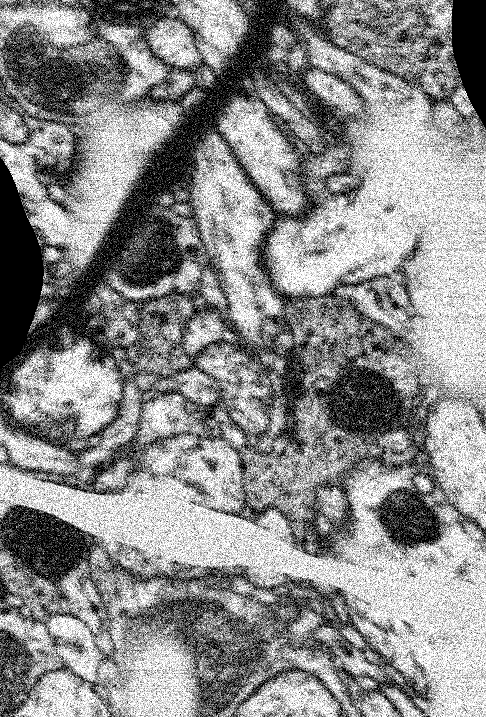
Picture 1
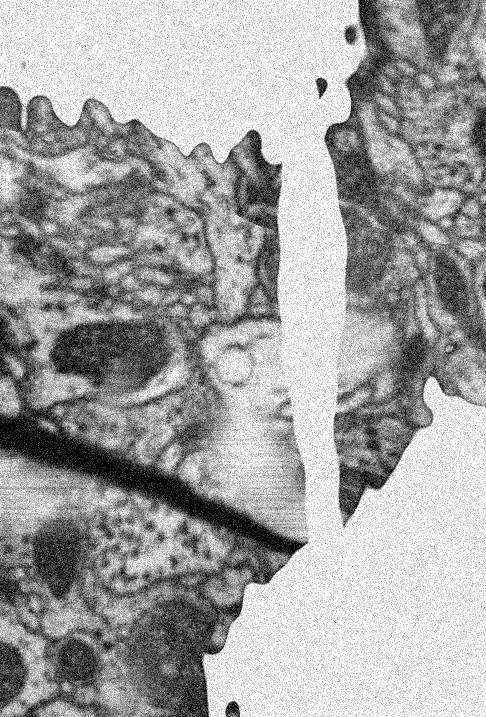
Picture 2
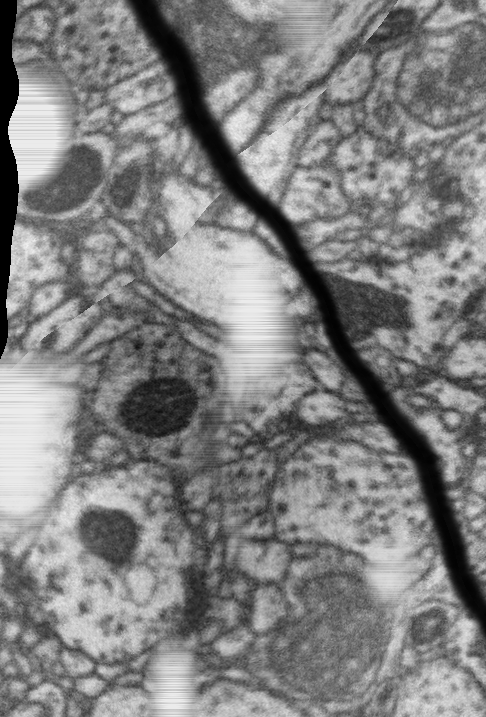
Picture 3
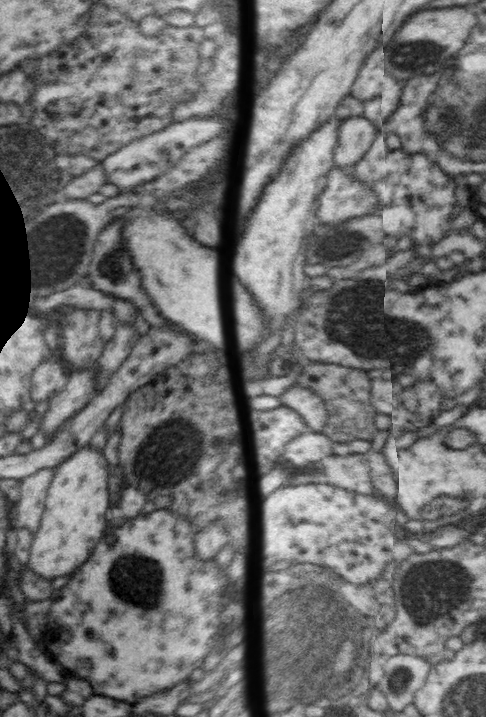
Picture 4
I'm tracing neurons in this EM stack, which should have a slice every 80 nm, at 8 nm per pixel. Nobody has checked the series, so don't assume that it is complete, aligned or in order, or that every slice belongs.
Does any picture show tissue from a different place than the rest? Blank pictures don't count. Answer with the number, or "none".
none

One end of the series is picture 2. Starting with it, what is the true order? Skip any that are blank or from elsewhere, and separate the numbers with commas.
2, 3, 4, 1

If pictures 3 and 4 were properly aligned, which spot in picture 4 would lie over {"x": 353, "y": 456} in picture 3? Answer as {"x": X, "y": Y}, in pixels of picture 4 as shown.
{"x": 332, "y": 495}

